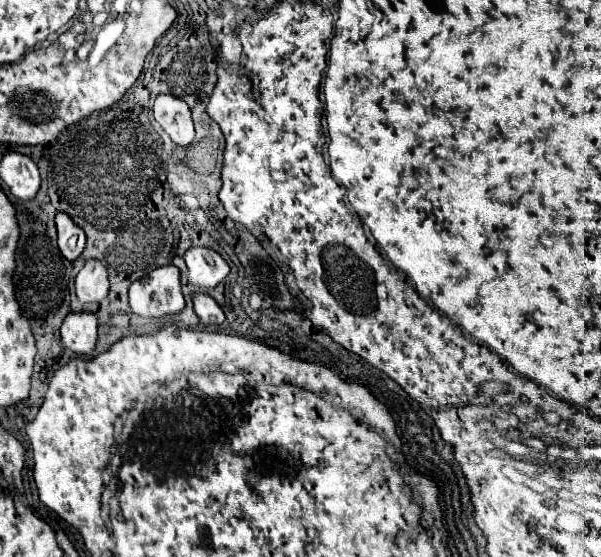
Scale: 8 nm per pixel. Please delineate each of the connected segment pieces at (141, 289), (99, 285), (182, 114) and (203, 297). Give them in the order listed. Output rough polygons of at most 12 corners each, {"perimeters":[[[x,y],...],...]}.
{"perimeters":[[[179,268],[133,282],[129,304],[147,318],[181,312]],[[85,260],[75,276],[81,302],[101,302],[109,292],[107,268]],[[159,94],[153,116],[179,146],[195,140],[191,110]],[[193,292],[195,314],[221,326],[225,314],[209,294]]]}

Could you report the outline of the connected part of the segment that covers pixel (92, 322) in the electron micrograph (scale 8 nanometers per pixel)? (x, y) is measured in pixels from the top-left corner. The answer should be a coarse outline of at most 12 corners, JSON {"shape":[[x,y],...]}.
{"shape":[[69,312],[61,342],[77,354],[91,354],[97,316]]}

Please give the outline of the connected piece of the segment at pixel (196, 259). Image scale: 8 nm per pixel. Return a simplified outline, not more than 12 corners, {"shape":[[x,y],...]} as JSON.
{"shape":[[207,246],[189,248],[189,282],[215,288],[229,264]]}

